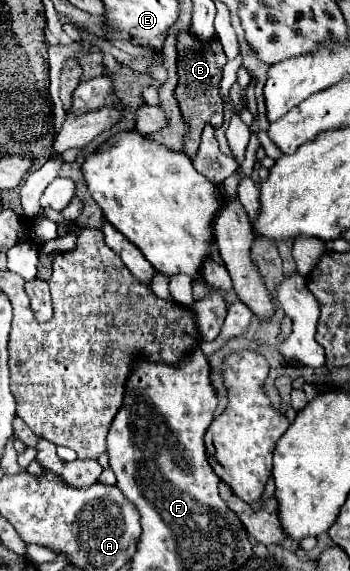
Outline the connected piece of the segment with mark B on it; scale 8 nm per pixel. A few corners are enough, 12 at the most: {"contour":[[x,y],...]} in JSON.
{"contour":[[179,34],[175,96],[191,124],[195,158],[203,126],[223,122],[225,52]]}

